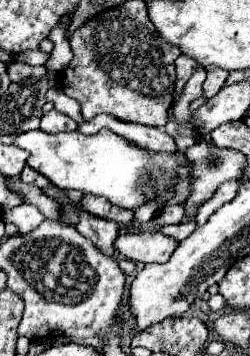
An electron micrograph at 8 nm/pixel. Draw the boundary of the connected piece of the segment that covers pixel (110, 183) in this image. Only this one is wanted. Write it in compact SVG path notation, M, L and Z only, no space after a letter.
M32 130L18 136L16 144L30 152L28 166L46 176L54 186L62 190L80 190L82 194L104 196L112 204L128 210L136 210L148 202L142 194L144 190L136 188L136 182L144 172L150 172L158 182L158 196L154 200L170 200L174 192L168 192L166 186L170 184L170 180L174 184L178 182L176 168L182 160L182 154L178 152L172 156L160 156L156 152L142 150L130 144L126 138L114 134L112 130L100 130L94 136L86 136L78 130L68 134L46 134L42 130Z

